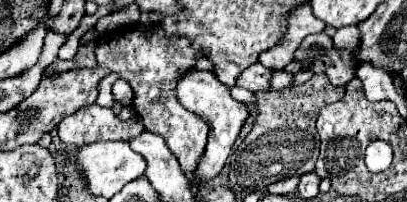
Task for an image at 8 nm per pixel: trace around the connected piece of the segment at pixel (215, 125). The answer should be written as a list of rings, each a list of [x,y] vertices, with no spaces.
[[[192,69],[188,71],[180,81],[178,81],[178,101],[192,113],[200,115],[208,127],[210,127],[210,133],[208,133],[208,145],[206,145],[206,151],[198,163],[198,169],[192,173],[192,181],[196,183],[206,183],[210,179],[214,179],[222,167],[226,165],[226,159],[232,151],[232,145],[234,141],[238,139],[240,135],[240,129],[244,125],[244,121],[248,119],[250,111],[244,103],[238,103],[236,99],[232,99],[230,95],[230,89],[226,85],[222,85],[218,81],[218,77],[214,77],[214,73],[210,71],[198,71],[198,69]]]

